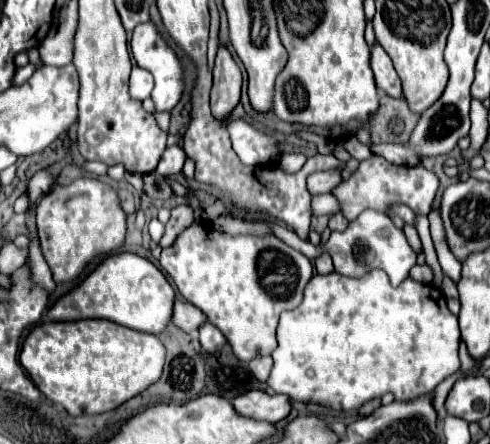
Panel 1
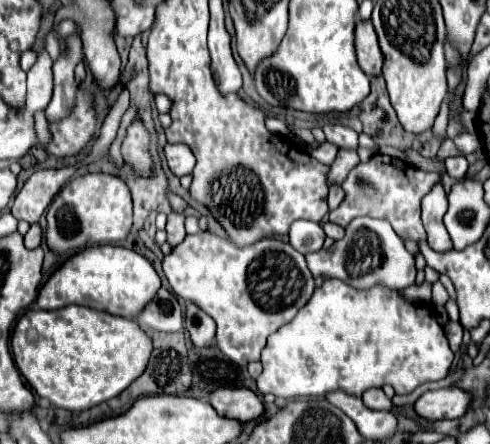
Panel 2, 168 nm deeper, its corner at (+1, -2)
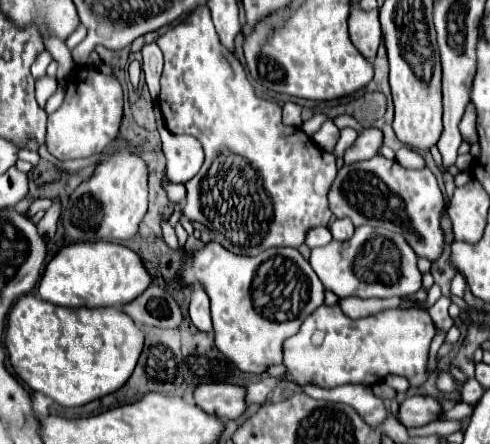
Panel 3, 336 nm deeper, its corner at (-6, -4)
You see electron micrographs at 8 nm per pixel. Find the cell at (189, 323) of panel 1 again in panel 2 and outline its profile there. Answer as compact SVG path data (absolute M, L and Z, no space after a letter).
M165 287L157 293L157 301L153 299L149 307L143 309L143 313L137 317L137 323L143 327L151 327L157 331L181 331L183 329L183 311L173 293L169 293Z

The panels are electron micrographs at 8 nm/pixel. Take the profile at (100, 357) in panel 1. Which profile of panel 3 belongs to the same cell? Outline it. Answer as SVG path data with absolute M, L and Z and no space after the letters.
M28 293L18 297L8 313L4 345L14 373L30 389L52 397L62 407L78 407L120 389L128 381L142 353L144 333L134 325L130 317L124 317L124 311L120 311L118 307L68 309L68 307L56 307Z

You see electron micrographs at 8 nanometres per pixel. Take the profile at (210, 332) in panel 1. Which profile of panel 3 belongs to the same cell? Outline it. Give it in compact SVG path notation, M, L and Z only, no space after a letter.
M198 285L192 291L192 299L190 299L190 319L192 323L204 331L204 333L212 333L212 321L210 321L210 297L208 293L204 293L204 287Z

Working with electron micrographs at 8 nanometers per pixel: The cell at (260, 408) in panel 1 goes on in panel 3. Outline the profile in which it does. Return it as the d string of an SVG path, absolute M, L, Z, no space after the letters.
M202 383L194 389L194 403L208 415L220 417L222 421L238 419L244 405L244 389L230 383Z

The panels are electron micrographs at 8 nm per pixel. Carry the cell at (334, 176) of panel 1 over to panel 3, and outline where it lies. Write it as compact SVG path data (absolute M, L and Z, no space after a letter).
M366 127L362 129L362 133L358 135L358 139L354 141L354 145L350 149L346 149L344 153L344 163L358 163L364 159L370 159L378 153L378 149L382 147L382 131L376 127Z

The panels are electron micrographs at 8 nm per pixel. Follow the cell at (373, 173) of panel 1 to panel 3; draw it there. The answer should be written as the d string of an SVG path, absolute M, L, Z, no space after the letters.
M382 155L356 165L342 165L328 191L328 203L336 217L350 217L356 227L372 225L404 235L418 257L436 261L444 251L444 231L440 229L444 197L436 177L426 167L404 169L394 159L384 159Z

